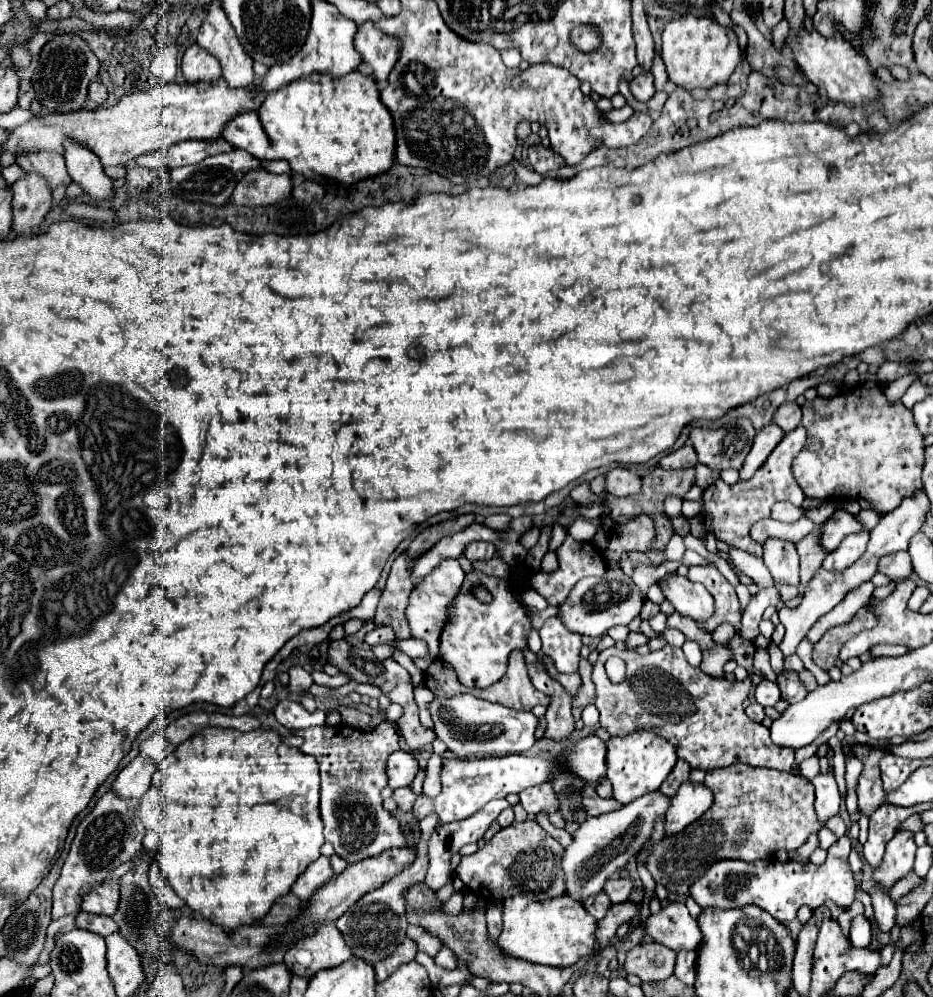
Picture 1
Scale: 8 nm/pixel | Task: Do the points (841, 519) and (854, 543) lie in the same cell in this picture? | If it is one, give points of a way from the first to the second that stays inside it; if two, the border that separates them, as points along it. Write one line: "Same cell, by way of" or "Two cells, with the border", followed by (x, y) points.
Two cells, with the border (825, 553), (831, 553), (833, 550), (836, 550), (849, 534), (858, 534), (866, 530)

